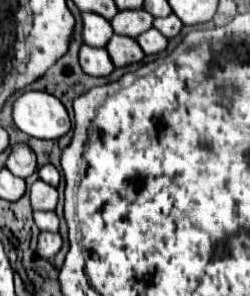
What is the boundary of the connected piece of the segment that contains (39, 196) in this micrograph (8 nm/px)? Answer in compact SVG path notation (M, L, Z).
M41 180L31 186L31 206L33 210L55 210L57 190Z

